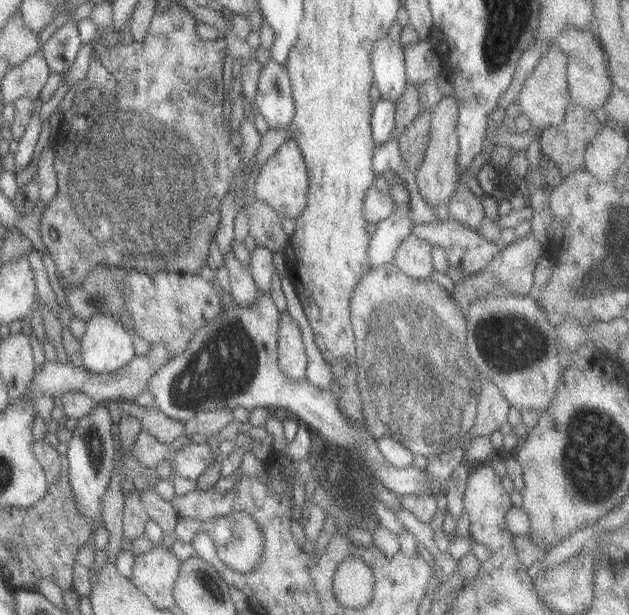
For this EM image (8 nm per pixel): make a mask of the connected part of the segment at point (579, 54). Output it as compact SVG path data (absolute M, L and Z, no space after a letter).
M570 27L559 32L554 40L554 45L567 58L565 81L569 105L581 106L593 112L601 108L609 95L612 84L607 71L605 52L601 49L599 41L590 35L590 29L584 31Z

